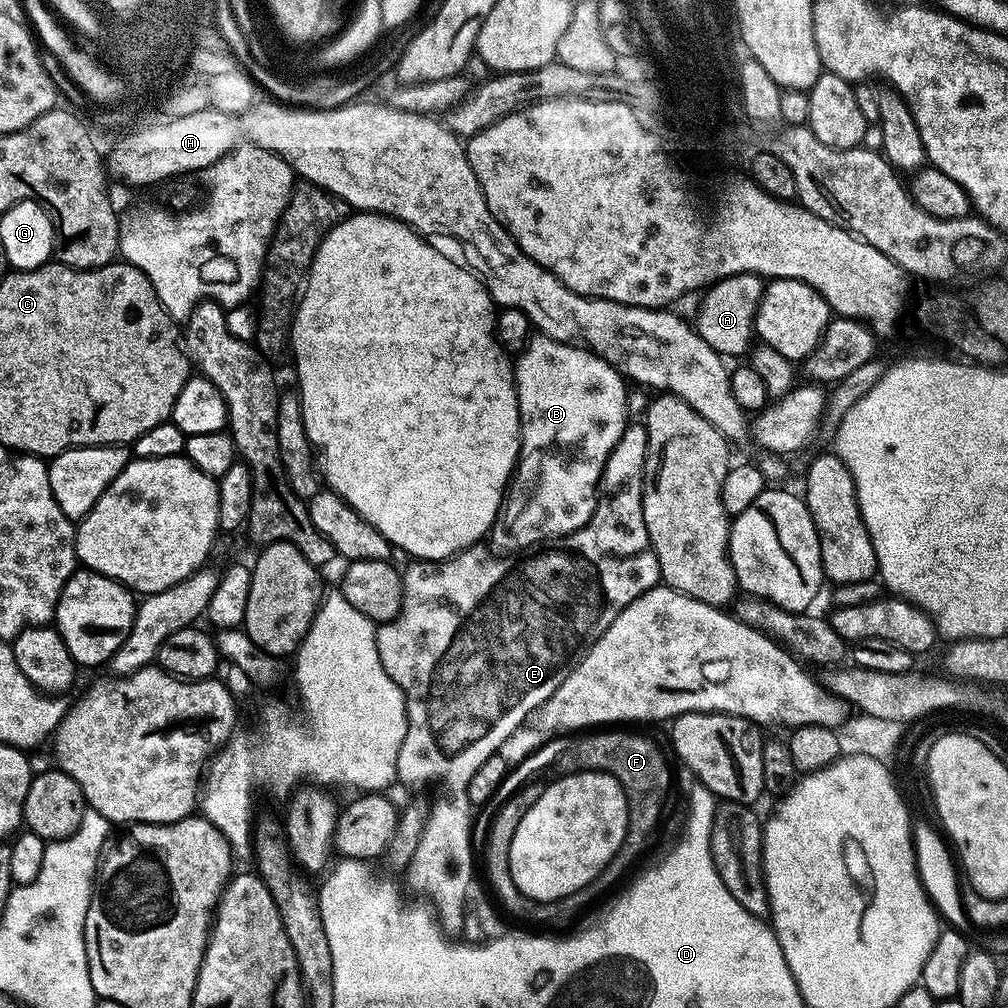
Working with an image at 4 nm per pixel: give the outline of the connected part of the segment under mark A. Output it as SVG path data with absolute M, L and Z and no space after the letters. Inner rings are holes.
M753 272L727 276L711 285L703 293L704 301L696 312L696 320L694 319L696 333L700 335L702 342L706 342L706 346L710 346L724 358L740 356L744 351L745 355L754 340L756 307L760 305L764 286L765 281Z

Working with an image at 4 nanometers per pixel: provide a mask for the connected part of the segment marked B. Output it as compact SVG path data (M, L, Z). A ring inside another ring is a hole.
M536 334L529 339L524 351L519 353L514 360L514 371L516 374L516 397L518 398L518 410L520 411L520 459L516 465L515 475L520 476L520 484L524 489L513 487L510 492L511 498L505 499L502 505L502 524L504 520L504 532L497 531L495 547L500 550L528 550L533 546L543 545L565 536L571 532L577 532L586 526L588 519L594 514L598 499L598 489L604 479L604 467L618 442L622 438L624 429L630 423L628 417L628 392L624 389L625 377L621 376L616 369L611 368L602 357L596 355L591 348L585 348L575 342L563 340L552 340L546 335Z

